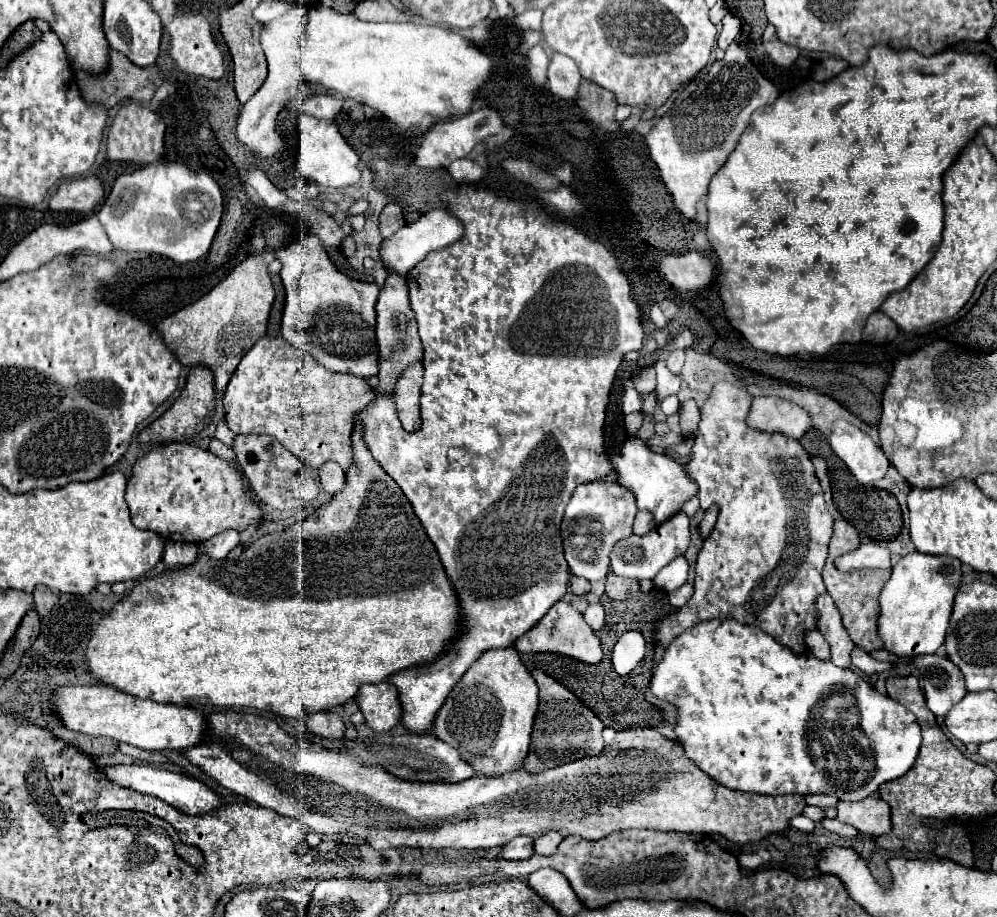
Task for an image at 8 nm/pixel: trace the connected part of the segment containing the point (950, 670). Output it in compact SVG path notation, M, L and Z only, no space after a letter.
M936 654L918 656L918 660L912 664L918 670L928 708L936 716L944 718L948 710L958 704L966 694L962 672L948 658Z

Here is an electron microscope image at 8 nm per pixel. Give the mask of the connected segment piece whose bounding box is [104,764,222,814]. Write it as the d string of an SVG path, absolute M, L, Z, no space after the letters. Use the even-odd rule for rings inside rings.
M132 764L132 766L108 766L108 768L104 768L104 774L114 784L120 784L120 786L126 786L126 788L134 788L136 792L142 792L142 794L158 796L158 798L166 800L170 806L174 806L176 810L184 812L184 814L208 814L208 812L218 810L222 806L220 794L210 790L206 784L202 784L202 782L198 782L194 778L170 772L170 770L160 770L160 768L152 768L152 766Z

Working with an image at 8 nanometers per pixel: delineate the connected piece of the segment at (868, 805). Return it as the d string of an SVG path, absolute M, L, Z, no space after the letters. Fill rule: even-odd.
M864 798L858 802L840 802L838 820L854 826L862 834L882 836L892 830L890 806L880 798Z

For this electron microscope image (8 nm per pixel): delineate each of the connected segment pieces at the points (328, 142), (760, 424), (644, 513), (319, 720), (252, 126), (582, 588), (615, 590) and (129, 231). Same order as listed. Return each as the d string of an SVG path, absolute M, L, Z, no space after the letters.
M300 114L297 128L299 152L296 158L296 170L302 177L324 188L348 188L360 180L360 168L358 168L360 158L342 138L334 120L320 120L308 114Z
M766 396L752 400L746 424L760 432L780 432L798 440L812 426L812 418L806 410L790 400Z
M638 510L634 520L634 532L636 534L648 534L652 528L656 528L656 520L650 510Z
M316 712L308 714L304 720L308 724L308 730L316 736L328 740L340 740L344 736L344 722L336 712Z
M286 12L286 16L278 20L270 20L263 23L262 27L262 48L266 54L268 64L268 75L266 82L260 86L260 90L242 106L240 118L238 118L238 140L248 146L252 152L256 152L258 160L264 162L272 158L282 148L282 138L276 132L276 116L284 108L284 104L296 96L298 84L302 80L300 70L296 66L295 54L292 48L298 48L306 40L306 24L308 16L302 12Z
M572 576L572 578L570 578L570 590L572 590L574 594L578 594L578 596L588 594L588 592L590 592L590 582L588 582L588 580L584 580L584 578Z
M608 574L606 580L606 594L612 600L626 600L630 594L636 594L640 590L638 580L630 580L630 578L622 578L618 574Z
M152 162L134 170L132 174L122 174L116 178L108 200L98 212L98 218L108 238L112 240L114 248L128 252L134 250L134 252L158 254L178 264L186 264L206 256L218 230L222 212L224 212L224 200L220 186L214 182L214 178L210 178L204 172L194 172L180 162Z

